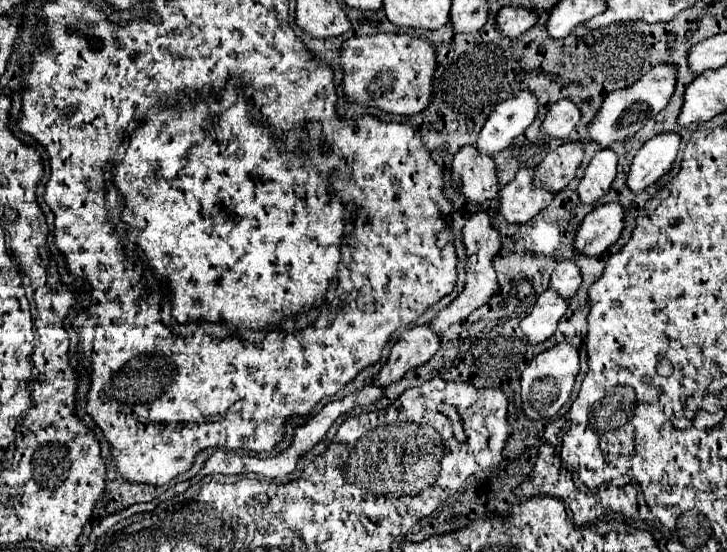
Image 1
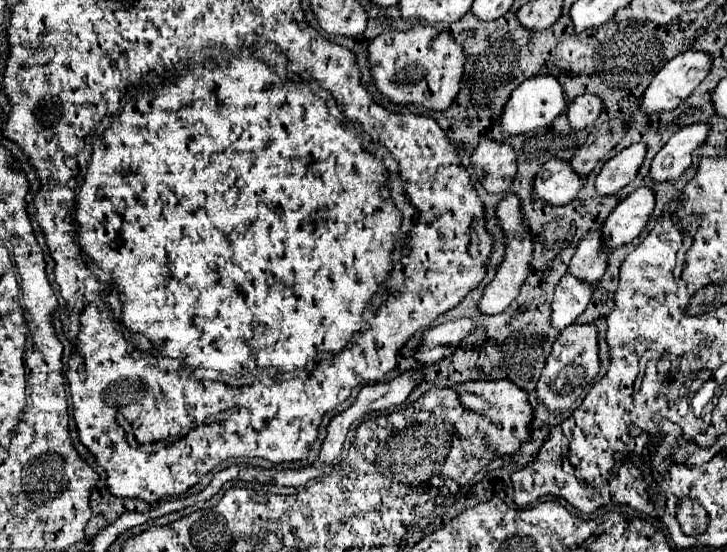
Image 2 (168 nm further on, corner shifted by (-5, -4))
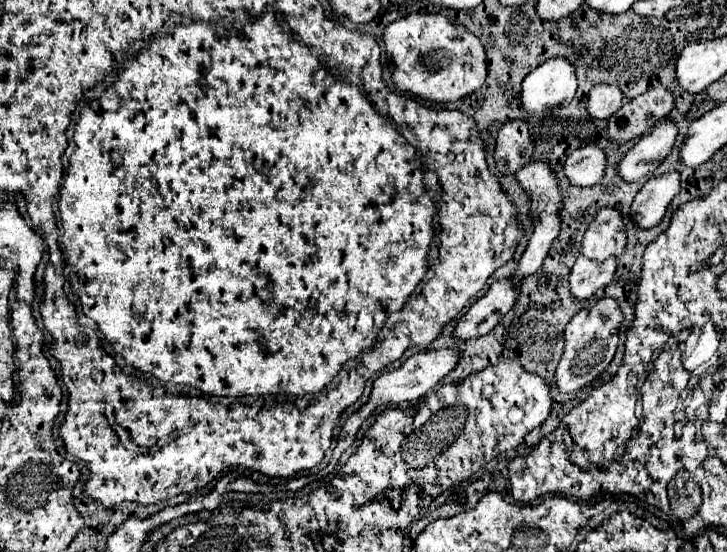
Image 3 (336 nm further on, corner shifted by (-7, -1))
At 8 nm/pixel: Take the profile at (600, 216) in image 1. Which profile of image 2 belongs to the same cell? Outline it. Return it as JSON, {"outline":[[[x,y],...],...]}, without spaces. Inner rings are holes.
{"outline":[[[640,187],[632,191],[606,219],[602,227],[604,243],[610,249],[618,249],[630,241],[634,241],[642,229],[648,225],[650,215],[654,211],[654,191],[648,187]]]}

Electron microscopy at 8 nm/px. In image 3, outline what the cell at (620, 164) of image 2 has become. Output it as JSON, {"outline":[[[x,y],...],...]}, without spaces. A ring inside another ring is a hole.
{"outline":[[[660,122],[650,134],[642,136],[632,146],[632,150],[626,152],[626,156],[620,160],[616,168],[618,176],[626,182],[634,182],[650,176],[672,150],[676,134],[678,134],[678,128],[674,124]]]}

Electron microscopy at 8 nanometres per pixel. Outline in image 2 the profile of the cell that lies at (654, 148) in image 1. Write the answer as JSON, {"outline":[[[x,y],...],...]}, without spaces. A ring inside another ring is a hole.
{"outline":[[[694,123],[674,133],[652,161],[652,179],[676,181],[692,165],[692,153],[706,141],[708,131],[708,123]]]}

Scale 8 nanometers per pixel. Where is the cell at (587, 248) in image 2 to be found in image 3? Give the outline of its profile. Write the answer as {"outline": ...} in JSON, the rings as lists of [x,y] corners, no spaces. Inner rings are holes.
{"outline":[[[602,208],[584,234],[580,254],[594,262],[604,262],[612,256],[618,258],[624,252],[624,244],[626,236],[620,210]]]}

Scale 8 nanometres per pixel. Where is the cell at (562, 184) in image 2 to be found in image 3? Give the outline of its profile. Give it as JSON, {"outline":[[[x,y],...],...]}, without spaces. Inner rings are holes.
{"outline":[[[594,144],[574,150],[562,164],[562,172],[566,174],[570,184],[580,188],[596,184],[604,176],[604,168],[606,168],[606,156],[602,148]]]}

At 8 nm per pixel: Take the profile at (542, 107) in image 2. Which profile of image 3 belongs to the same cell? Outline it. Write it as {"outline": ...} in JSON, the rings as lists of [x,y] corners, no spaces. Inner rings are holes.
{"outline":[[[550,58],[524,78],[520,106],[528,114],[544,116],[556,106],[568,106],[576,88],[574,66],[564,58]]]}

